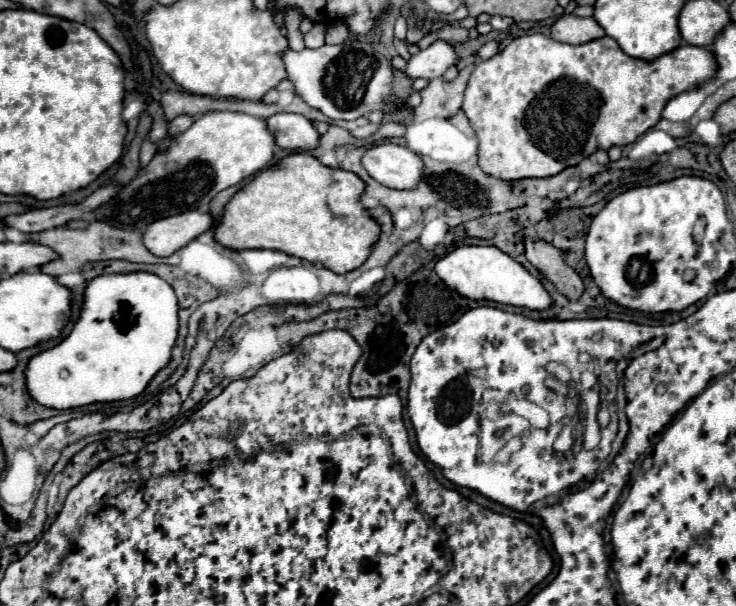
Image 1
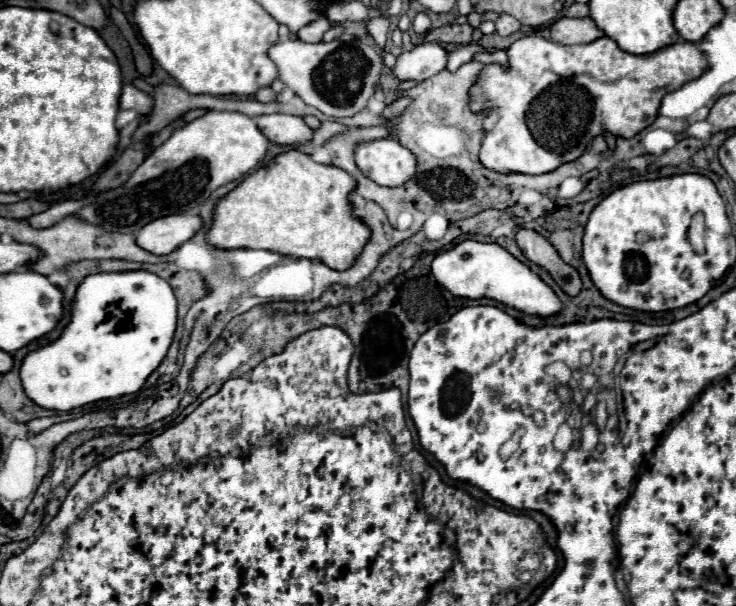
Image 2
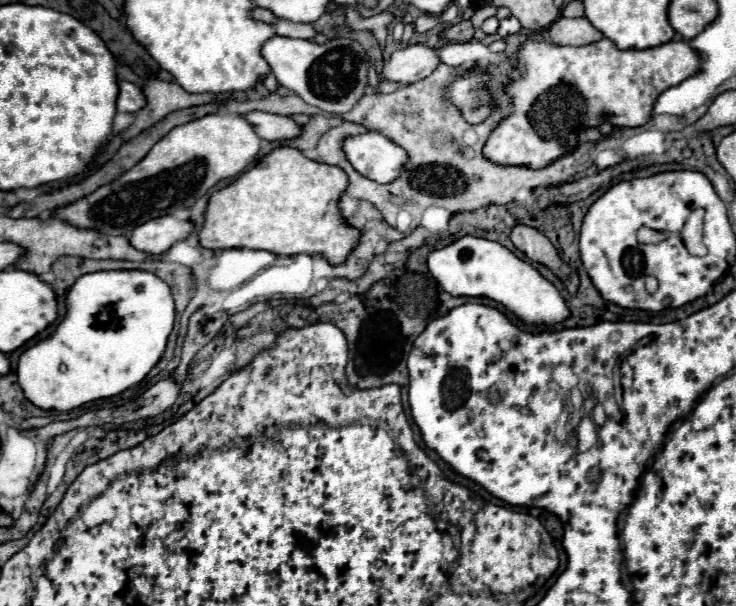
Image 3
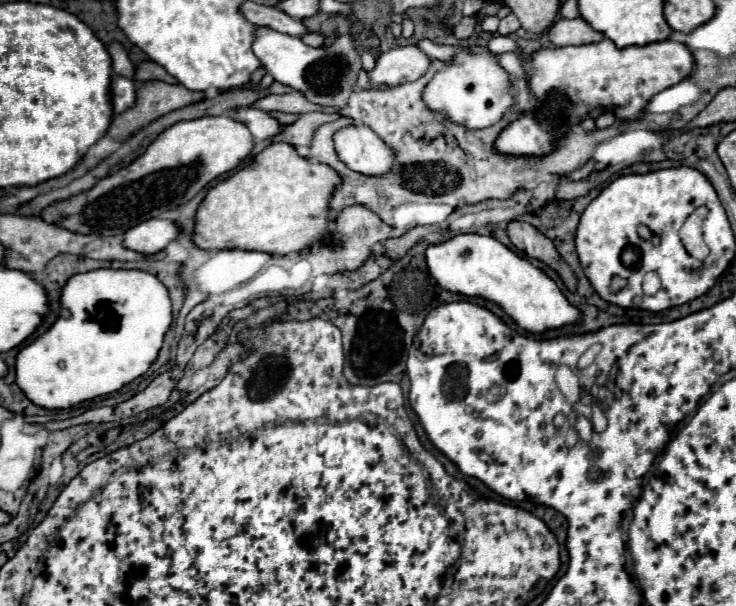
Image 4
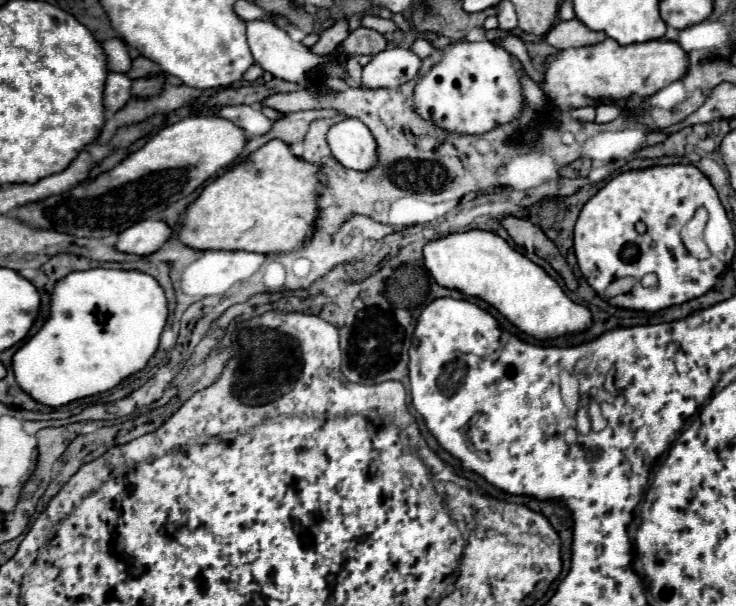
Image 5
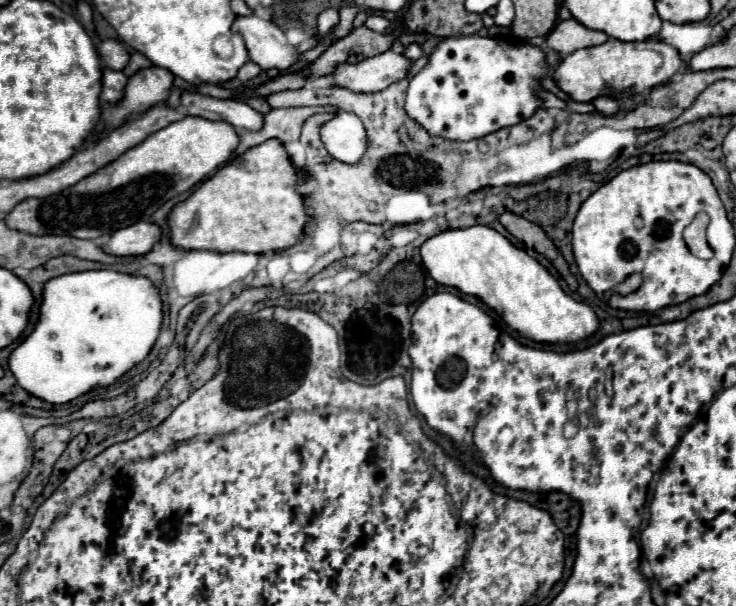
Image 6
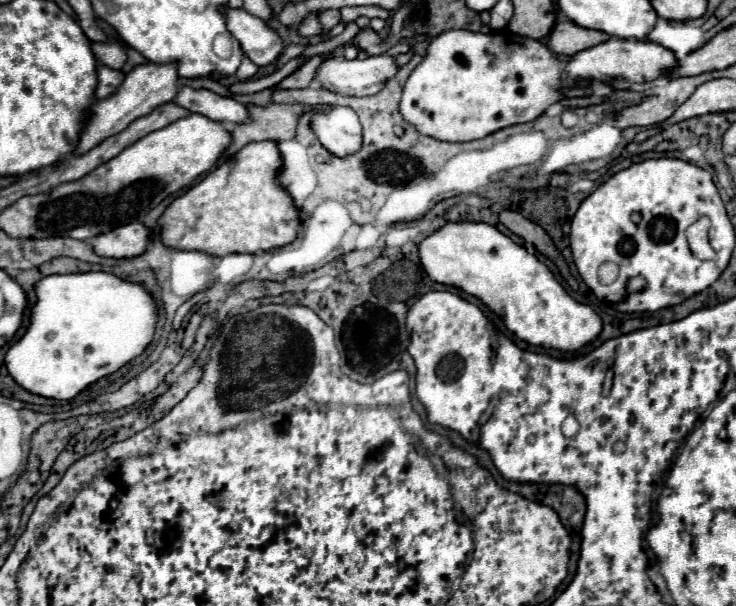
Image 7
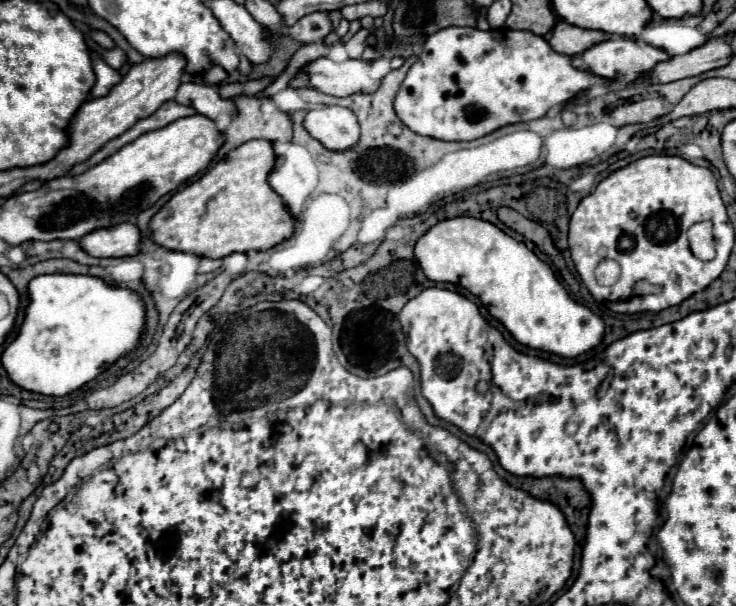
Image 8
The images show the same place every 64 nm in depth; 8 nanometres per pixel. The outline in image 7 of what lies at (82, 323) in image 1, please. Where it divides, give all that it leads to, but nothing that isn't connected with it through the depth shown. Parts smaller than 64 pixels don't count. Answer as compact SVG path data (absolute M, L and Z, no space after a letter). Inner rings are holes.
M86 272L44 276L34 284L34 290L38 300L32 306L30 324L24 336L8 348L4 358L10 376L32 394L56 400L70 400L98 378L116 372L132 358L140 356L152 342L158 314L152 296L144 290L142 284L132 284L106 272Z

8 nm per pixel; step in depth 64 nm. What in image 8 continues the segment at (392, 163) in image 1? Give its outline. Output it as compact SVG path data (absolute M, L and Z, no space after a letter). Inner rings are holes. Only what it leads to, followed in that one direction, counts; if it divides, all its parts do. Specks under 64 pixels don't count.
M320 106L306 112L304 130L330 150L354 148L360 128L352 110L342 106Z

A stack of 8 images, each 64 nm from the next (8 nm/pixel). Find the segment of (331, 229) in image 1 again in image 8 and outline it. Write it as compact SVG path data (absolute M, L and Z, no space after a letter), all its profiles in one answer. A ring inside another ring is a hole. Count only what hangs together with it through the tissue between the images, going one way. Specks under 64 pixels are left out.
M248 140L216 162L196 182L178 190L148 222L150 238L168 250L206 258L224 258L232 252L268 250L294 232L294 218L282 198L268 186L274 152L268 140Z

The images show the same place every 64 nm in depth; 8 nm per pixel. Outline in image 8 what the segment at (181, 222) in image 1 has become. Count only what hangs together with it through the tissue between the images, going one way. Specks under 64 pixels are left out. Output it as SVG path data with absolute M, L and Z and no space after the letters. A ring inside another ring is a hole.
M118 224L88 232L88 236L82 236L78 242L80 248L94 258L134 256L140 250L140 230L134 224Z

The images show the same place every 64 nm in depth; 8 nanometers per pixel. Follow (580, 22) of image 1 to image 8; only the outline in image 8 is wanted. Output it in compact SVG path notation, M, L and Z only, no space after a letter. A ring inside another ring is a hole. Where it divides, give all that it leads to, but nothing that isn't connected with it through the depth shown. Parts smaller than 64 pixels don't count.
M560 20L550 36L550 46L566 56L576 56L604 40L610 40L608 32L600 32L600 30L584 30L578 26L572 26L564 20Z

